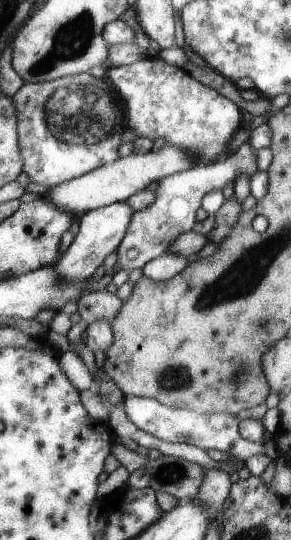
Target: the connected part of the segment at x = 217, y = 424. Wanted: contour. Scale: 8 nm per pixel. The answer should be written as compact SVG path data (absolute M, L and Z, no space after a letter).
M125 396L125 412L128 419L150 435L158 437L168 443L188 443L194 447L200 447L205 452L209 449L218 449L243 460L253 455L265 454L262 442L253 442L244 439L239 432L239 421L236 416L217 413L201 414L189 409L178 409L158 403L155 399L142 396Z

